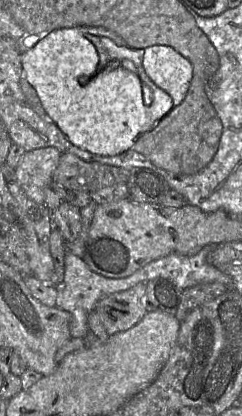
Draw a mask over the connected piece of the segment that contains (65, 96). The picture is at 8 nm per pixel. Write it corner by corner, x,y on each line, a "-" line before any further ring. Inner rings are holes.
74,27
74,28
64,28
52,31
43,39
41,39
38,43
36,43
33,47
24,51
21,54
19,62
22,65
23,69
23,76
24,81
30,86
30,88
35,92
39,100
41,101
43,107
45,108
46,112
49,114
51,119
55,122
58,128
62,131
62,133
68,138
68,140
75,146
86,150
95,155
101,156
116,156
123,154
129,150
131,150
138,139
153,129
155,129
160,121
167,116
173,107
180,105
180,96
178,94
179,88
178,84
172,80
172,70
175,72
176,75
185,75
185,61
189,63
189,60
184,58
180,53
174,50
170,46
166,45
157,45
152,47
152,50
148,49
133,49
129,48
126,45
118,45
112,39
105,37
105,36
94,36
91,37
91,40
88,39
86,36
89,34
88,30
92,27
-
122,60
131,60
137,71
139,71
139,67
143,67
147,76
152,81
152,86
148,85
152,91
152,103
150,104
150,98
145,95
144,99
144,91
142,86
142,81
137,73
130,71
123,67

